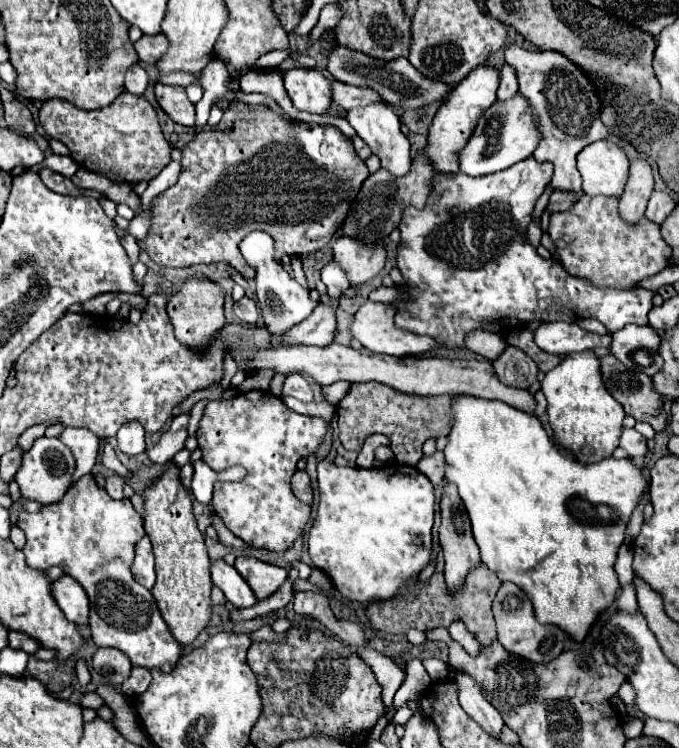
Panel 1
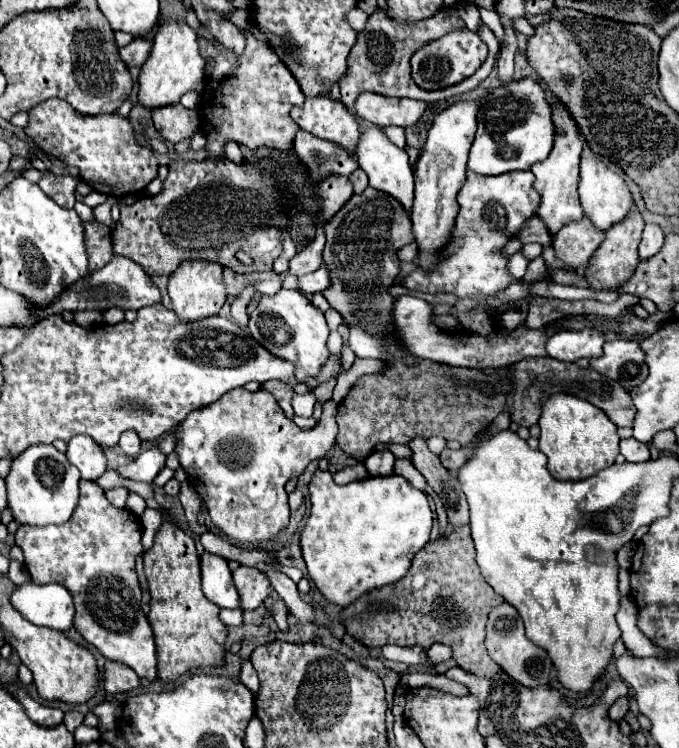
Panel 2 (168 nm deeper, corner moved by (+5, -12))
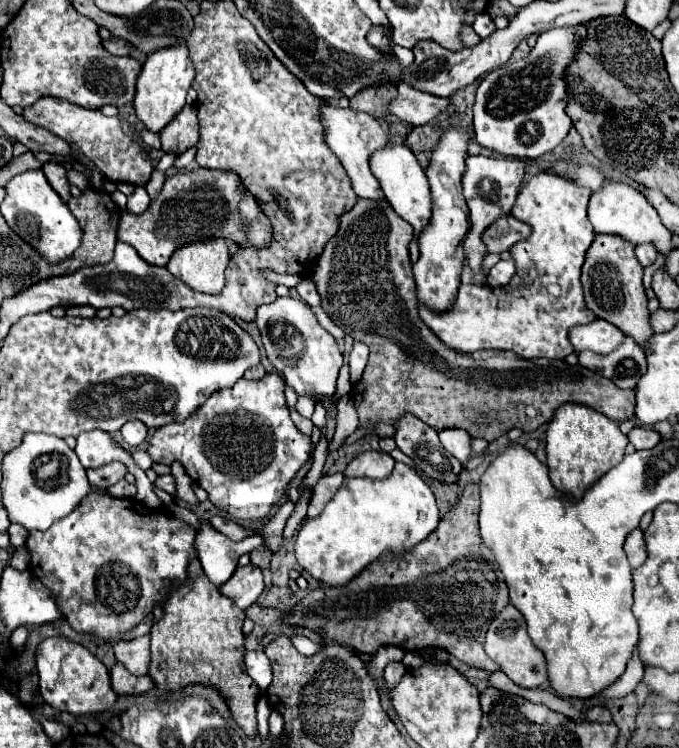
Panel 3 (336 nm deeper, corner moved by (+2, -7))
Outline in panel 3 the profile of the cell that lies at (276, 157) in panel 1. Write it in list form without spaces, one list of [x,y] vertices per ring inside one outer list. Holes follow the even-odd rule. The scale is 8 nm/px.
[[[195,169],[177,173],[165,179],[163,189],[143,215],[123,211],[117,239],[135,247],[135,251],[151,265],[167,265],[171,253],[181,245],[209,237],[231,237],[237,245],[249,243],[251,247],[267,247],[271,241],[271,223],[257,207],[255,199],[243,189],[233,173]]]

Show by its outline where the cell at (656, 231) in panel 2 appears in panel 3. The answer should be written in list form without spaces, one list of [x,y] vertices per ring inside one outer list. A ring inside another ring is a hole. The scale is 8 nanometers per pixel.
[[[637,245],[635,247],[635,257],[641,263],[641,267],[647,267],[647,265],[653,265],[655,263],[657,253],[655,253],[655,247],[653,245]]]

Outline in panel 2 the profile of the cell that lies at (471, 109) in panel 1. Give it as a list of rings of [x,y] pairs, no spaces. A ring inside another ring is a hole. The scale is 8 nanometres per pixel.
[[[470,100],[454,102],[446,110],[438,112],[434,116],[432,128],[428,130],[428,138],[424,148],[420,150],[420,158],[414,166],[414,184],[416,184],[416,196],[414,206],[410,212],[412,224],[414,224],[414,236],[416,244],[420,248],[418,264],[422,268],[434,268],[432,264],[438,262],[438,250],[448,242],[448,234],[452,230],[454,218],[458,214],[458,202],[456,194],[466,182],[466,160],[468,152],[476,134],[476,116],[480,106]]]

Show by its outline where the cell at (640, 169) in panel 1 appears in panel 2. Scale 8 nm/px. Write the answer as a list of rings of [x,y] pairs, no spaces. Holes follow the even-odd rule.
[[[632,204],[632,208],[628,210],[628,216],[616,222],[610,230],[606,230],[606,240],[592,256],[592,264],[586,268],[588,270],[586,278],[590,280],[592,290],[616,290],[616,284],[620,284],[622,280],[626,282],[632,276],[638,264],[638,244],[640,244],[642,228],[644,228],[644,220],[638,212],[638,206]]]

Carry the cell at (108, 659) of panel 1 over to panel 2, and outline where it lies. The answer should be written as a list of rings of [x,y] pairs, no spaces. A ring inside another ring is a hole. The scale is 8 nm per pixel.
[[[106,660],[104,670],[102,670],[102,686],[108,694],[116,694],[116,692],[128,692],[140,686],[140,678],[136,676],[136,672],[128,666],[124,666],[122,662],[110,662]]]

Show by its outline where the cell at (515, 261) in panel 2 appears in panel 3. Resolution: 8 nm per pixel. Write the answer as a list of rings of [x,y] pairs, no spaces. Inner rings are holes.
[[[511,259],[499,261],[499,263],[489,271],[489,275],[487,275],[487,285],[489,285],[489,287],[501,287],[501,285],[507,285],[507,281],[511,281],[513,271],[515,271],[513,265],[515,265],[515,263],[513,263]]]

